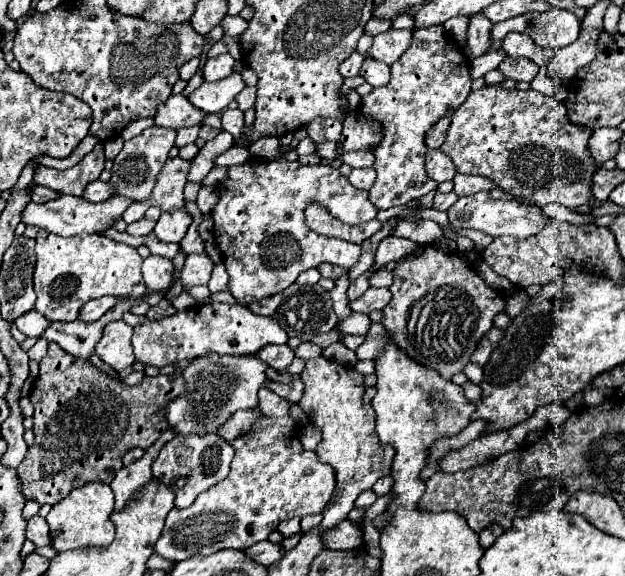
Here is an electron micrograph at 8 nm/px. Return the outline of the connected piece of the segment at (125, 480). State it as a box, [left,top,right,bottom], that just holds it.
[110,429,176,510]

